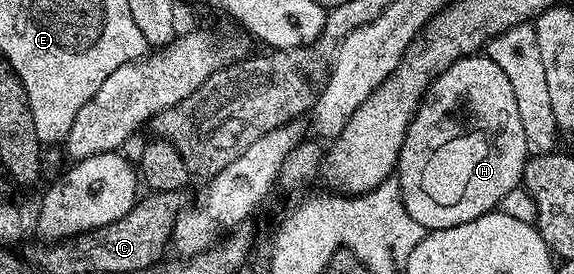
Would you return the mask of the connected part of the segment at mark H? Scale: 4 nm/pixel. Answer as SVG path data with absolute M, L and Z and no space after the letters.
M471 55L469 57L461 57L456 63L449 65L430 84L430 88L422 96L416 115L410 120L408 135L404 135L404 147L398 156L396 180L402 189L402 202L408 211L408 215L412 215L412 219L416 219L416 223L420 223L423 230L447 229L448 227L456 227L460 223L468 223L485 213L495 212L505 195L523 184L527 160L528 154L526 151L526 140L524 139L524 127L520 124L520 110L516 107L516 94L512 92L512 83L508 83L508 75L504 75L504 71L500 71L500 67L496 63L492 63L490 57Z

